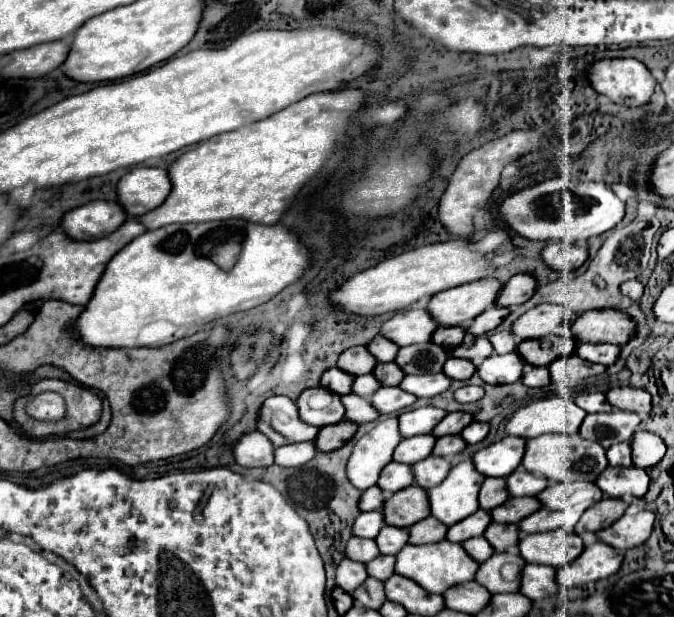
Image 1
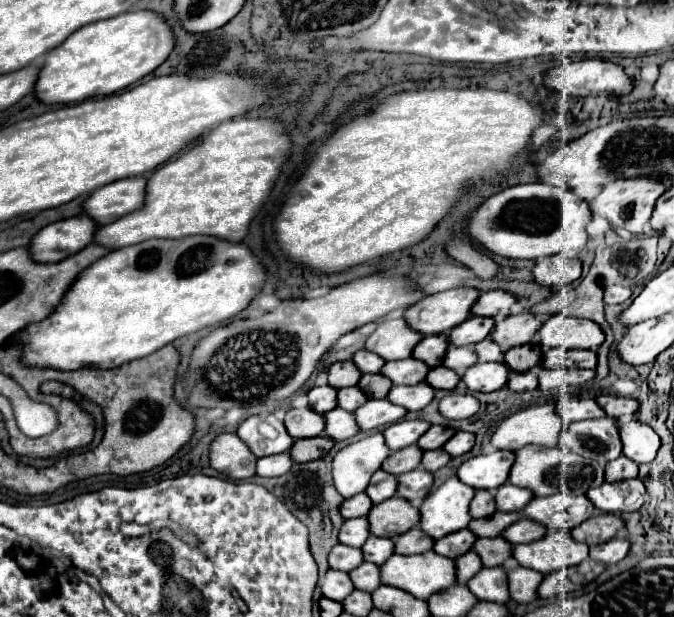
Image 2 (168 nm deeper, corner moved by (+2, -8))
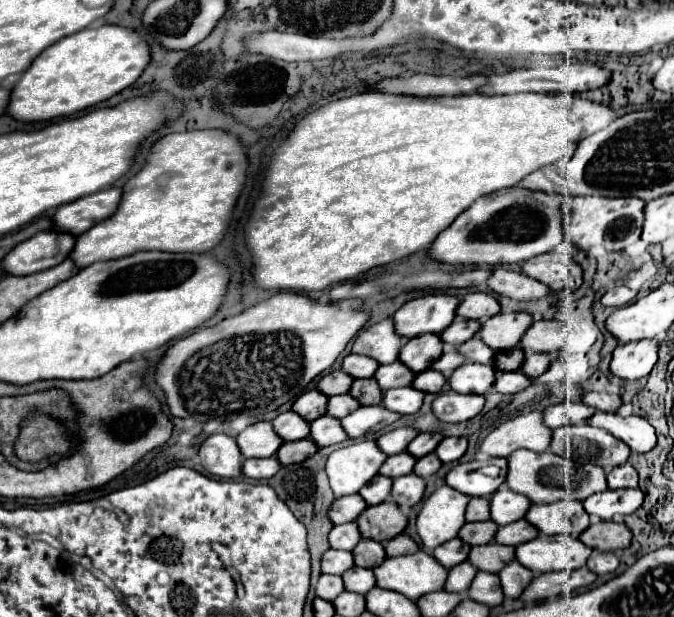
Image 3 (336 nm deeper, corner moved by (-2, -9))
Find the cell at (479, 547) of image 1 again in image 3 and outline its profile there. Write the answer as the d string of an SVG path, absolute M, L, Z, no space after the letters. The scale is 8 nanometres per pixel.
M463 561L461 565L453 567L449 571L449 577L447 577L447 583L445 583L445 589L447 591L453 591L453 593L465 593L473 581L477 573L477 567L471 565L469 561Z

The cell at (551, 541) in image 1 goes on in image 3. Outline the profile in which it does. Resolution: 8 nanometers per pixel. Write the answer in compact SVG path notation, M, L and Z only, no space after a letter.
M539 535L517 547L517 561L535 575L549 571L573 571L587 563L591 547L571 535Z

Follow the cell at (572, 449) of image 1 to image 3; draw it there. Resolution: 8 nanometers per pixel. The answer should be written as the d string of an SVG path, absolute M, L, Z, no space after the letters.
M519 449L509 457L509 473L507 473L507 485L521 495L527 495L531 503L553 503L555 495L545 493L545 487L539 481L539 469L543 469L543 457L541 453Z

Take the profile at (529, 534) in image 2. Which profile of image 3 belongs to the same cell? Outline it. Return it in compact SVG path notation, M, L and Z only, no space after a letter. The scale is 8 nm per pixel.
M519 519L515 523L509 523L505 527L501 527L497 531L497 537L495 541L501 543L501 545L511 545L511 547L517 547L521 543L527 543L531 539L535 539L539 535L539 529L533 527L529 521L525 519Z

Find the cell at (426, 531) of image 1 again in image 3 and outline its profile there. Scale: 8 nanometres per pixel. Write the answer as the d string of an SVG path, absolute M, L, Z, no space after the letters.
M397 535L391 541L385 541L385 553L387 557L397 557L397 555L409 555L409 553L417 553L419 545L409 537L409 535Z

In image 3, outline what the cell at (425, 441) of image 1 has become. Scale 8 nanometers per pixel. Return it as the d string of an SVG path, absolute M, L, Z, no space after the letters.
M397 453L397 455L391 455L387 457L387 461L381 465L379 473L381 475L387 475L391 479L395 477L401 477L401 475L409 475L413 473L413 467L415 467L417 459L411 455L411 453Z

